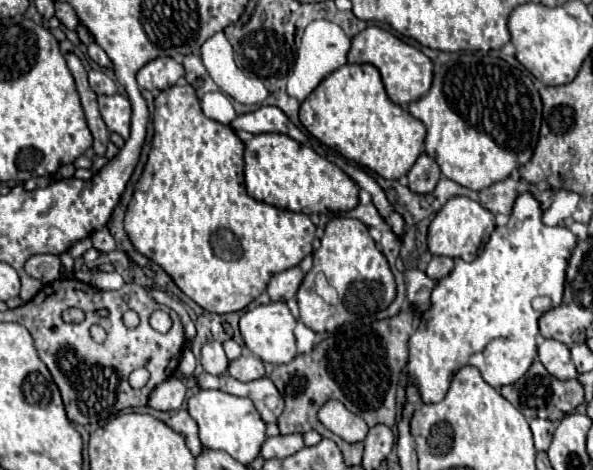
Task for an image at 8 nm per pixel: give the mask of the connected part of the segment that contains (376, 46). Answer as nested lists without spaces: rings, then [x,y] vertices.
[[[369,26],[363,32],[359,32],[357,36],[353,36],[351,48],[347,54],[347,62],[349,64],[373,64],[383,76],[387,96],[397,106],[407,106],[407,104],[415,102],[417,98],[425,96],[431,88],[431,78],[433,78],[431,60],[415,46],[401,42],[391,32],[377,28],[377,26]]]

